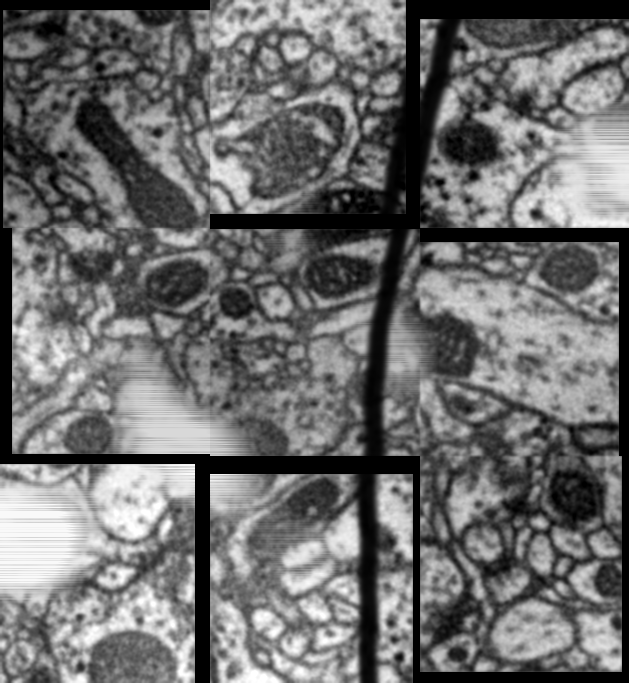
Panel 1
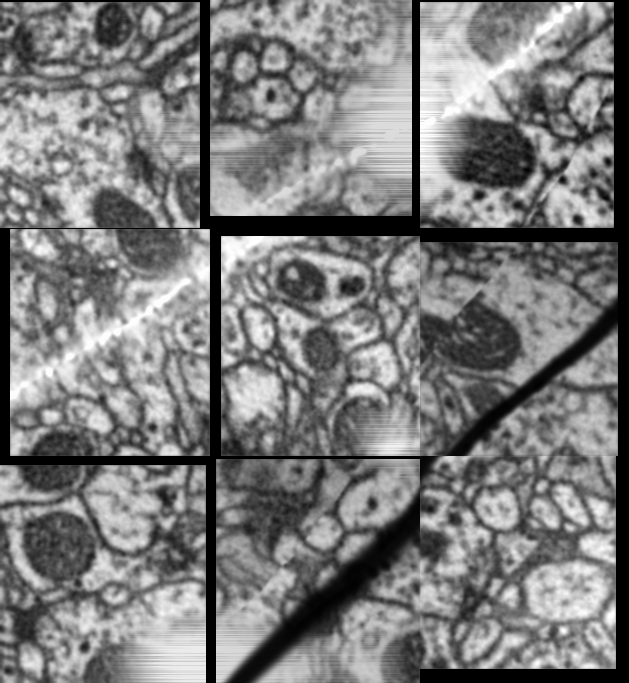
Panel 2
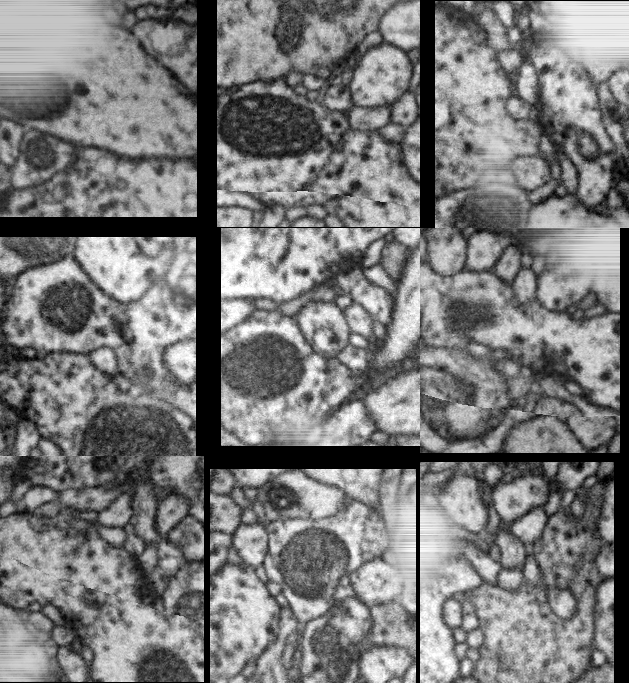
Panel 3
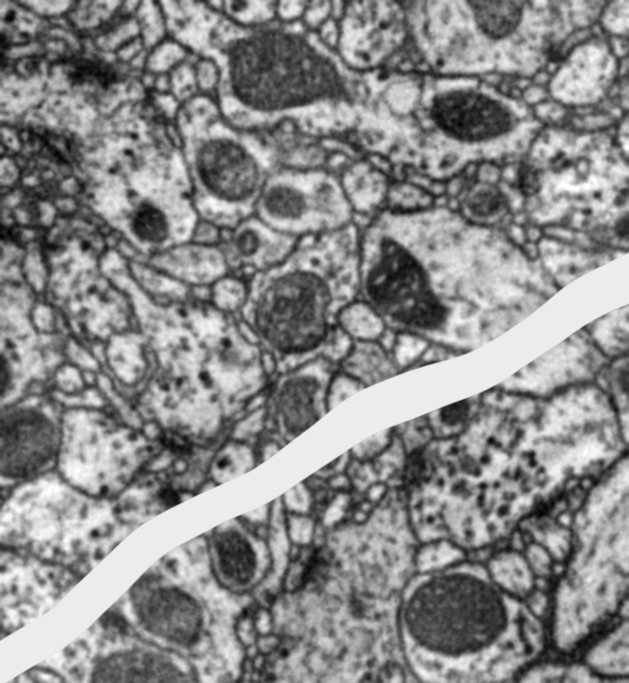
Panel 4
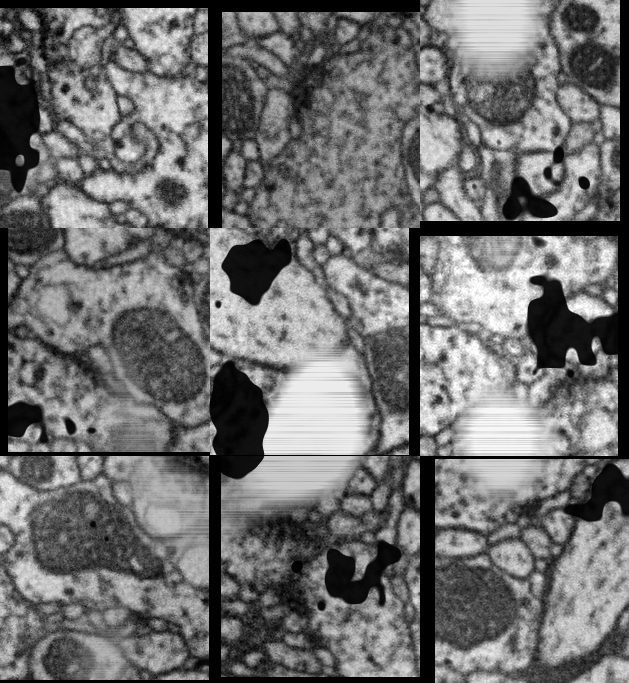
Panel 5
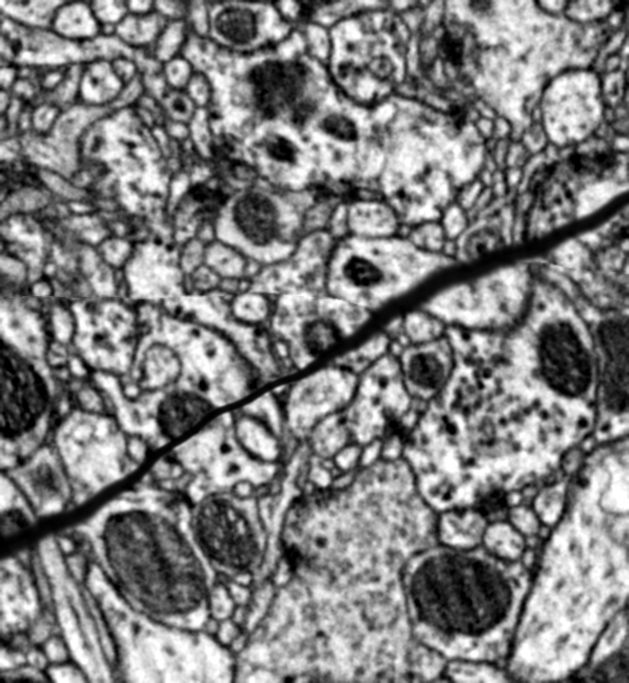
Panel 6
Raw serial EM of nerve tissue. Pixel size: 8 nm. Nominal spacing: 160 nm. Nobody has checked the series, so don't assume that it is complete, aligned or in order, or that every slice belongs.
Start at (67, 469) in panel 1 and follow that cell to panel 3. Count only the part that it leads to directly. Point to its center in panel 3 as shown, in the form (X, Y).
(484, 221)

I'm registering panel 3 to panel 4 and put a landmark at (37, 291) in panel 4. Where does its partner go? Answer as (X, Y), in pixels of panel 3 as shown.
(500, 86)

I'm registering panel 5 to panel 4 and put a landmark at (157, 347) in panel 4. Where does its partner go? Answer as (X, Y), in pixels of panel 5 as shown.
(160, 135)

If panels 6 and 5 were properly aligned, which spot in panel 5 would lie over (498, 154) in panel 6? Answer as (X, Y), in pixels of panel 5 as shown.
(495, 374)

